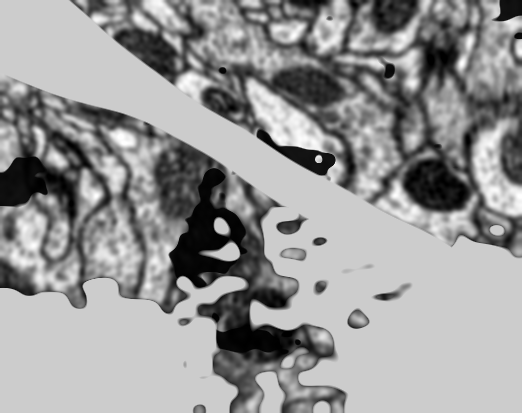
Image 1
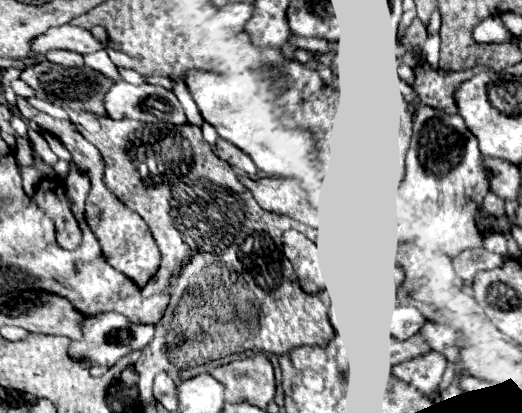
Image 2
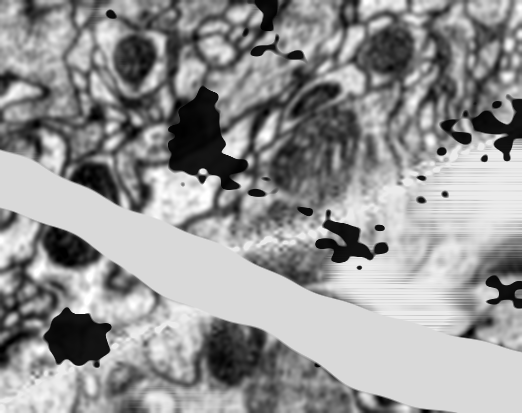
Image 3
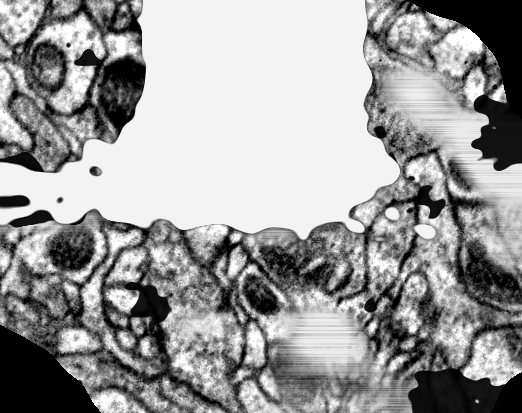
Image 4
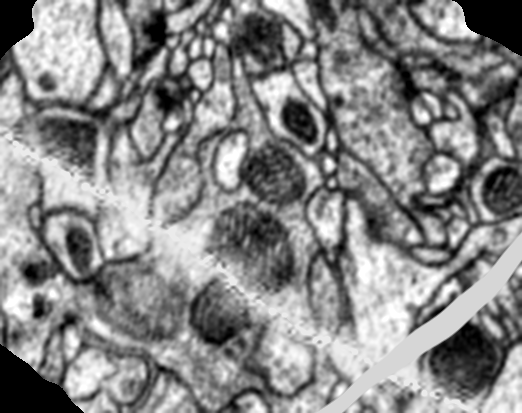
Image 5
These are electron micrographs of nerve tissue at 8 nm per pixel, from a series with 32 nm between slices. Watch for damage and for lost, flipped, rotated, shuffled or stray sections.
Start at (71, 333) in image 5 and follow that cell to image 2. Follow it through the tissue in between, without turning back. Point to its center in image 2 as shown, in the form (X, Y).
(165, 391)

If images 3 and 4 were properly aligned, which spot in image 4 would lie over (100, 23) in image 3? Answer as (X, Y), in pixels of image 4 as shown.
(27, 251)

